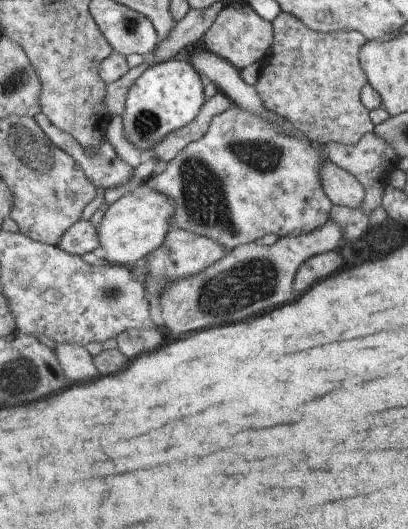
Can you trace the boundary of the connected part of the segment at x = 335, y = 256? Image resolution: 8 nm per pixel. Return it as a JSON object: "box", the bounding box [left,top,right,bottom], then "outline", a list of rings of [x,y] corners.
{"box":[296,250,344,292],"outline":[[[331,250],[311,256],[297,272],[296,290],[298,292],[310,290],[318,280],[336,274],[342,266],[344,266],[344,258],[342,258],[340,250]]]}

